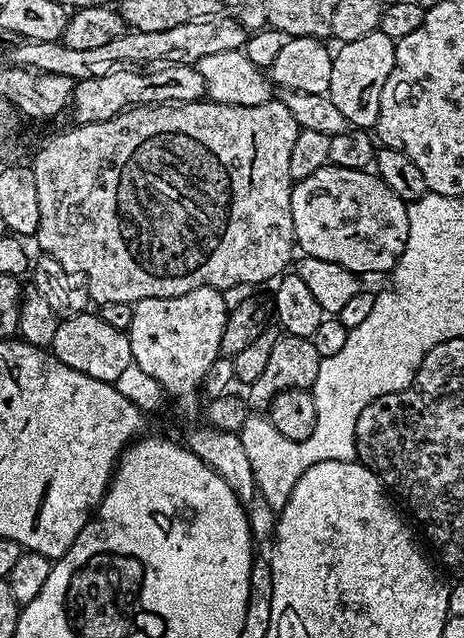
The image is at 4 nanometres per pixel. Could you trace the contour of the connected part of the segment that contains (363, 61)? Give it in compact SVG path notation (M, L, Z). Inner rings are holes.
M378 29L369 32L369 36L361 36L361 40L342 43L339 51L334 51L327 94L352 127L374 127L381 108L381 88L385 88L385 80L393 72L395 44L396 39Z

